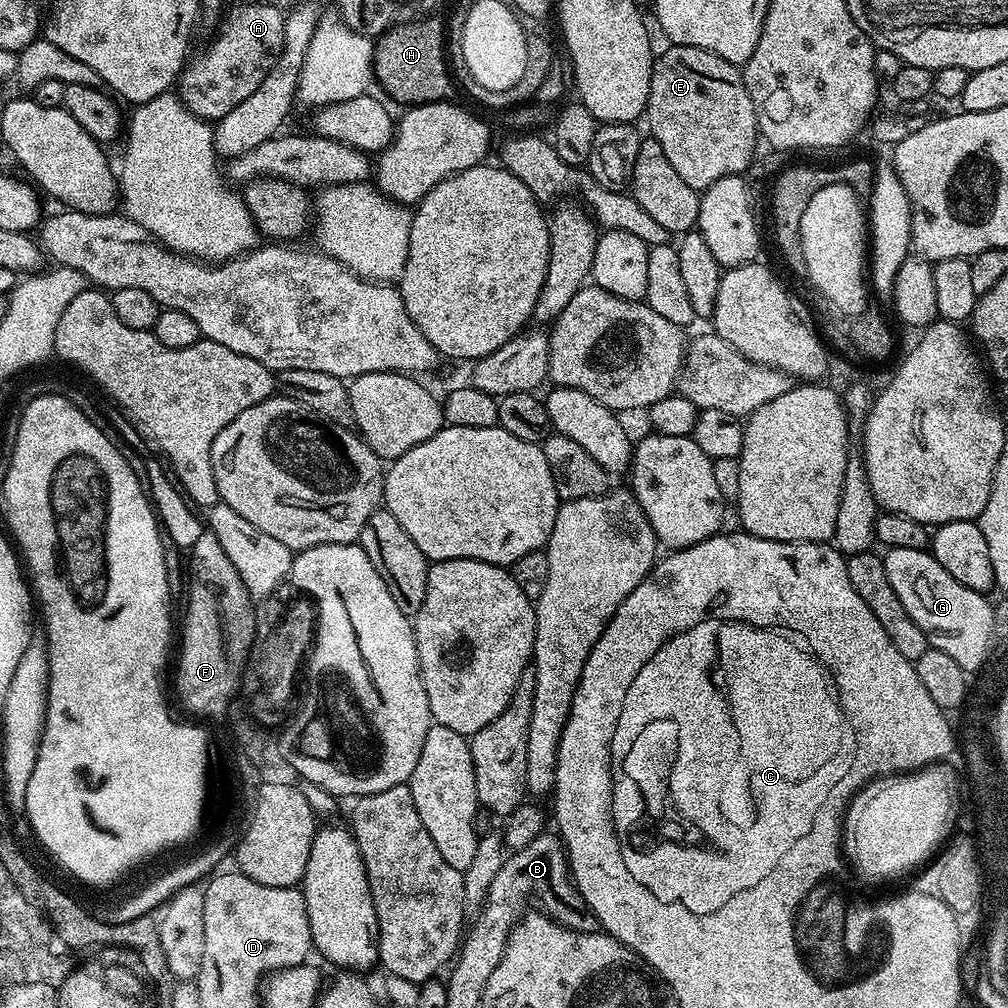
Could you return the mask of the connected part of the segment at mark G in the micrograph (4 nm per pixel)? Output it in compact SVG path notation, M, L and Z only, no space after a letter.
M889 548L883 553L884 565L886 566L886 578L890 578L890 586L894 586L894 594L902 606L906 606L906 614L918 622L918 630L928 635L931 647L942 650L942 654L950 654L958 666L969 674L975 674L987 661L988 652L994 645L994 604L985 593L970 590L970 586L962 586L958 578L950 578L942 566L932 557L928 550L898 550Z

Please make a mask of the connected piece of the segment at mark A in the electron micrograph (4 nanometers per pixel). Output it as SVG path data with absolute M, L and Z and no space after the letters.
M240 4L237 8L229 7L223 13L212 44L206 45L204 52L198 53L196 57L193 55L178 77L179 98L193 117L209 122L221 120L230 114L230 110L234 110L234 106L238 106L238 102L246 102L246 98L258 90L262 78L266 78L270 66L274 66L278 54L284 49L284 17L285 13L279 12L272 4Z

